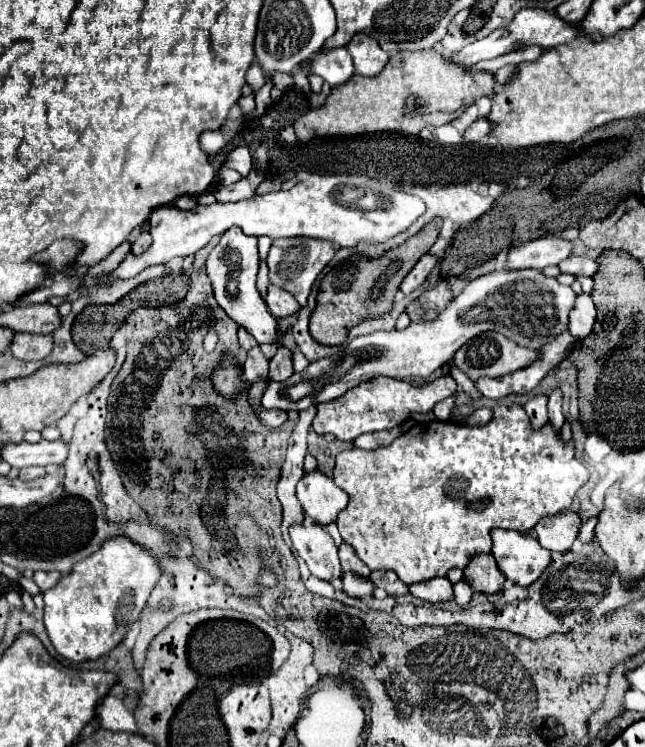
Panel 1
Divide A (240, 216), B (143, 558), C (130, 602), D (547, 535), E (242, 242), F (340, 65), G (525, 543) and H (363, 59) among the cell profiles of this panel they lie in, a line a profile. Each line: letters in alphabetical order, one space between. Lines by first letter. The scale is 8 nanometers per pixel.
A
B C
D
E
F
G
H

